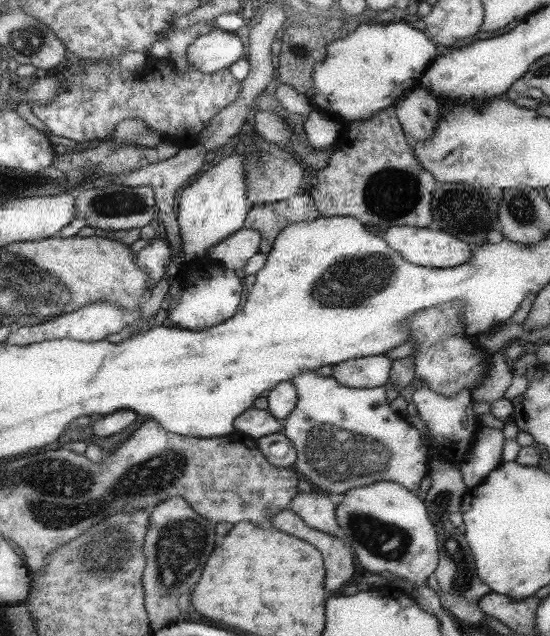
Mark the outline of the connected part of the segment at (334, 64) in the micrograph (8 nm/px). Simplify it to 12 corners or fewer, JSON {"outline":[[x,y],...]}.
{"outline":[[406,21],[324,46],[316,110],[368,120],[416,86],[436,46]]}

